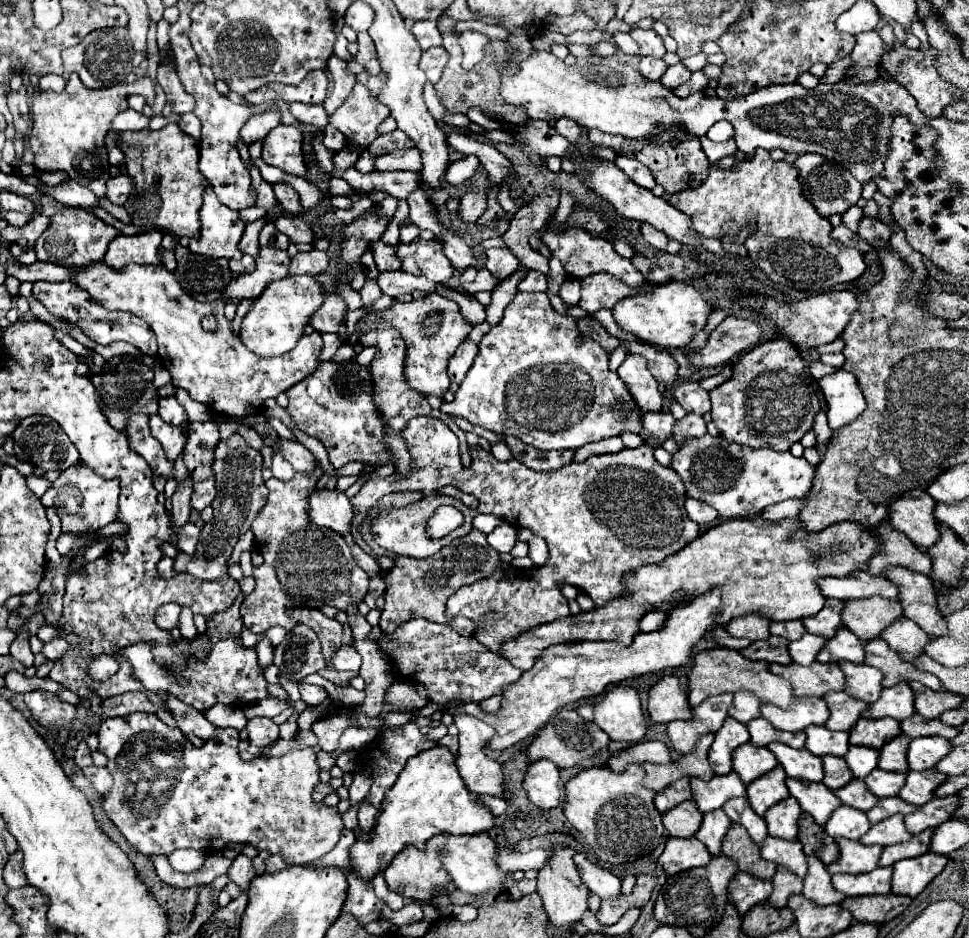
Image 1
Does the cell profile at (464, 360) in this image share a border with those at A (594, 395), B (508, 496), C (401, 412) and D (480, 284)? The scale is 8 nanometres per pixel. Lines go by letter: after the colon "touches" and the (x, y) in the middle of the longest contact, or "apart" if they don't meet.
A: touches (470, 366)
B: apart
C: apart
D: apart

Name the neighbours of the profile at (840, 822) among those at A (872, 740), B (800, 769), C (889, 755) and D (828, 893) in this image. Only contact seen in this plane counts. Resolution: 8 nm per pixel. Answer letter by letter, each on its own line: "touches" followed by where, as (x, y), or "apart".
A: apart
B: apart
C: apart
D: apart

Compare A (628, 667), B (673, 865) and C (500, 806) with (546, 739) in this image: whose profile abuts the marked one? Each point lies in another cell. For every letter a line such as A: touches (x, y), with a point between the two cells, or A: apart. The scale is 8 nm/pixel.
A: touches (550, 718)
B: apart
C: apart

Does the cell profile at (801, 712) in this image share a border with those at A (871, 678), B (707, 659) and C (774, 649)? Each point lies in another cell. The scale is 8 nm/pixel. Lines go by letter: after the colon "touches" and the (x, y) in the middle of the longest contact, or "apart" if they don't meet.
A: apart
B: touches (777, 705)
C: apart

